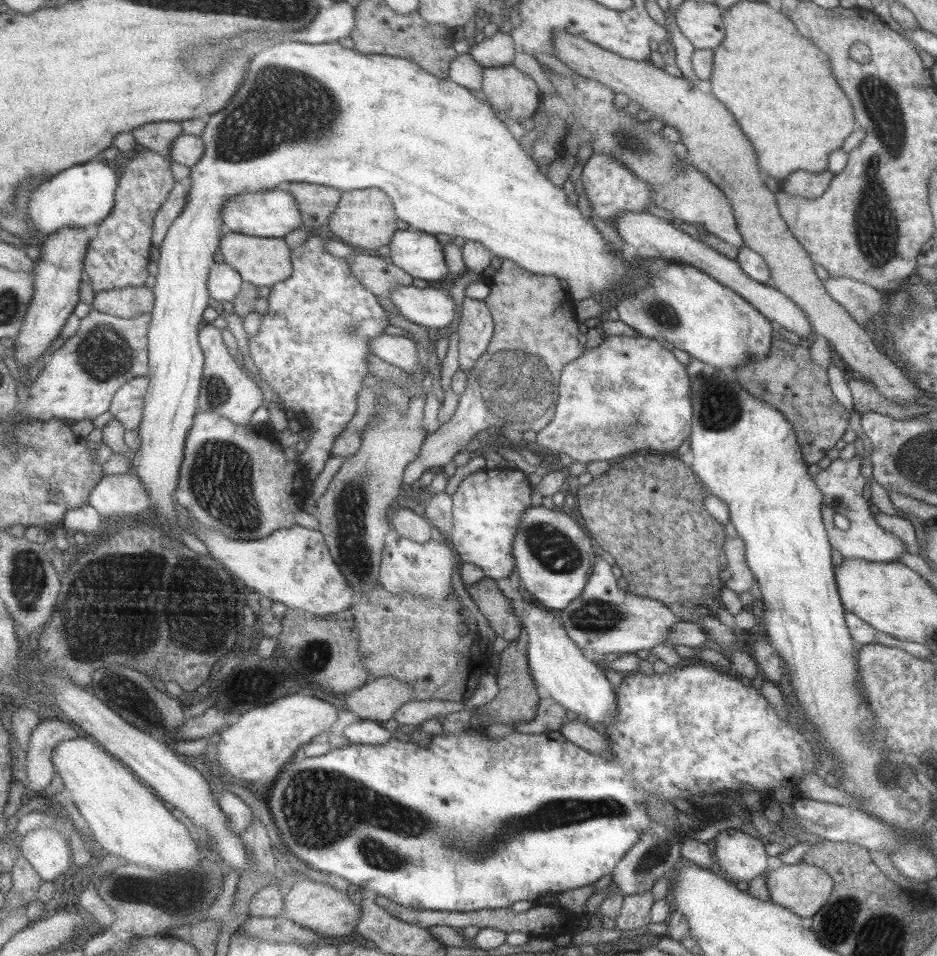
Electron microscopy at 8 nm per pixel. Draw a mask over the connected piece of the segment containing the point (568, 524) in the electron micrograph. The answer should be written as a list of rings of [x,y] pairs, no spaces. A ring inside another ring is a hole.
[[[541,505],[530,507],[519,517],[511,554],[524,590],[553,610],[564,610],[582,593],[597,559],[591,550],[590,538],[567,510],[548,510]]]

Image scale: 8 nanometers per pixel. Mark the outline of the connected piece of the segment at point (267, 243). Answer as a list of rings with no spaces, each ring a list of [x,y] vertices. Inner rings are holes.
[[[228,232],[220,246],[223,260],[239,270],[244,282],[271,288],[274,284],[287,281],[294,275],[294,261],[289,244],[283,238],[264,239],[238,232]]]

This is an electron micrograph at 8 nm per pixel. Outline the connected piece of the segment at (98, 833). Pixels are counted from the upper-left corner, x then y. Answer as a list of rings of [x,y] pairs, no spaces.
[[[94,738],[63,740],[53,751],[53,764],[88,823],[96,847],[105,853],[167,874],[190,871],[203,860],[201,842],[191,838],[187,826],[173,816],[172,807]]]

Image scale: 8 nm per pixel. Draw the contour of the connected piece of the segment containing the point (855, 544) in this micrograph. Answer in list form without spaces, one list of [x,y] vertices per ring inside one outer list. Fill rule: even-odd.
[[[855,455],[849,460],[834,459],[824,470],[813,478],[816,488],[821,492],[821,518],[825,527],[830,548],[845,559],[863,559],[871,562],[893,562],[905,554],[903,544],[892,534],[881,529],[869,512],[871,505],[867,493],[863,491],[865,480],[860,474],[860,464],[865,457]],[[843,515],[849,521],[847,530],[833,525],[833,516]]]

